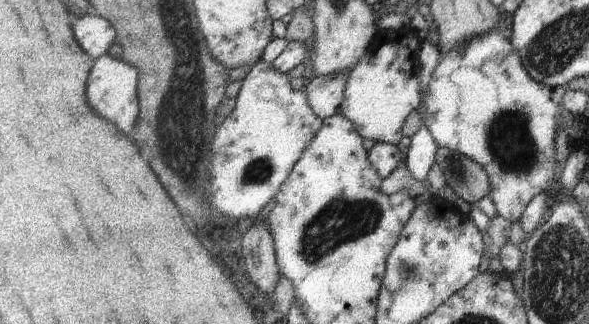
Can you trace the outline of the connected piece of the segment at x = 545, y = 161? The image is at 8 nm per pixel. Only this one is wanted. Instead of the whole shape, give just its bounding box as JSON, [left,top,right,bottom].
[423,27,566,222]

